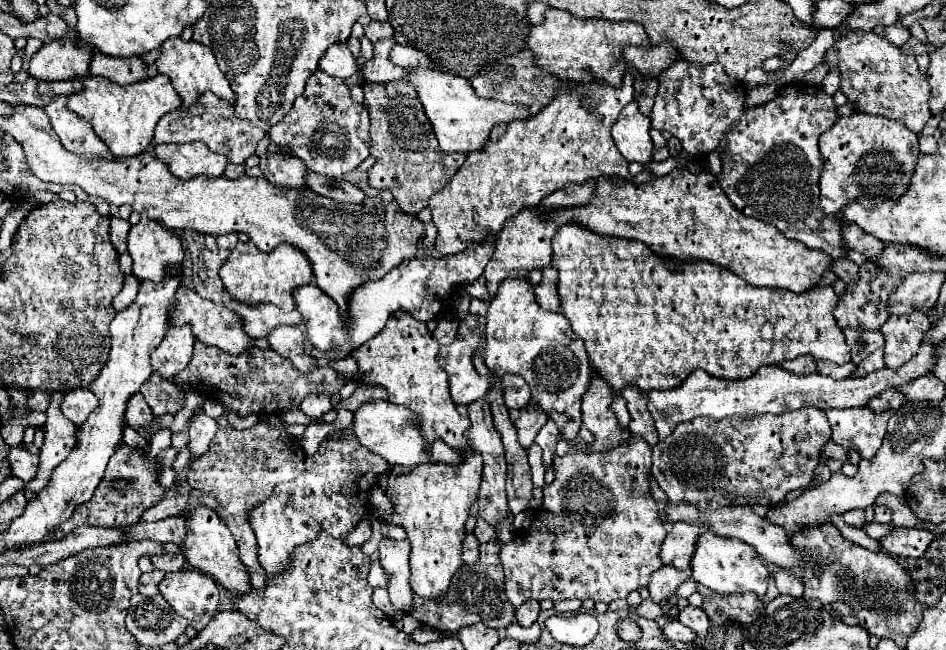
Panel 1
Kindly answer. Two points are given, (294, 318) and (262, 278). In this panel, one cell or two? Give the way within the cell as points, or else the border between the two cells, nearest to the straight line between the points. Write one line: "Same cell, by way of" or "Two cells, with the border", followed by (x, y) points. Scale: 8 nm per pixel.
Two cells, with the border (229, 299), (236, 300), (237, 302), (246, 303), (247, 306), (257, 307), (272, 304), (278, 306), (281, 310), (287, 311), (288, 313), (296, 309)

